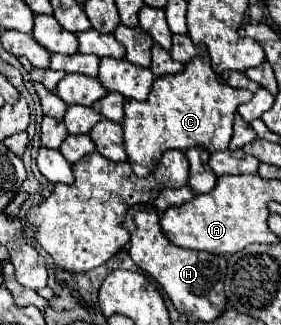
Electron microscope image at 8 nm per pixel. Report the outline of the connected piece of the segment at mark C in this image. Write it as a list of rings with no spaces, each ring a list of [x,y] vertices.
[[[195,56],[179,74],[159,76],[145,102],[127,100],[123,120],[123,142],[129,164],[137,176],[147,176],[161,160],[163,152],[191,146],[205,148],[207,152],[227,150],[237,108],[251,100],[253,93],[223,84],[219,74],[213,72],[209,56]]]

